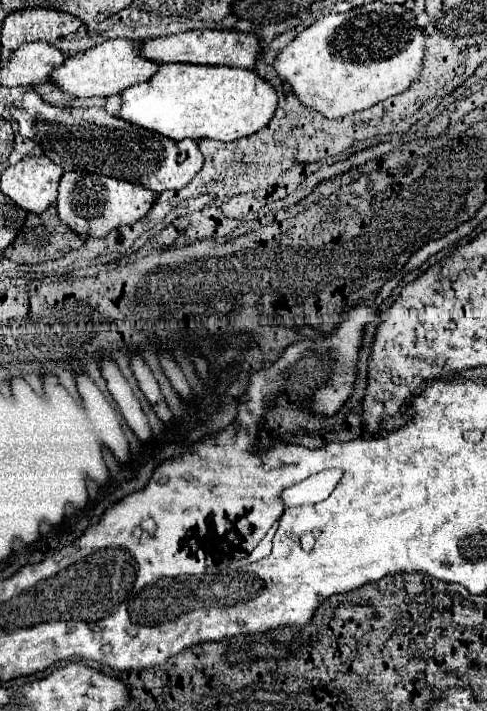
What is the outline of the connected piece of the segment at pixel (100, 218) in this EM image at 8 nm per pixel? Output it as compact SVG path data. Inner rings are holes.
M65 173L59 183L57 211L59 219L75 233L83 237L105 237L109 231L131 225L147 215L155 201L155 195L129 181L119 181L91 173Z

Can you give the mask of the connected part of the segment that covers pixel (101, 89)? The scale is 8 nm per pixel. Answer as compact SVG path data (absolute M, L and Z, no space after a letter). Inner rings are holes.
M109 39L99 43L97 47L91 47L83 53L77 53L73 57L67 57L65 63L53 71L53 81L59 85L59 89L63 89L69 95L75 97L109 97L115 93L121 93L123 89L143 83L147 79L151 79L151 75L155 75L159 71L159 63L157 61L143 61L143 57L139 57L135 53L135 45L139 45L139 41L131 41L131 39Z

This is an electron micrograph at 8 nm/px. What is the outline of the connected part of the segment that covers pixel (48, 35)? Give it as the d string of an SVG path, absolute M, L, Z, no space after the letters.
M19 9L9 13L3 21L1 43L7 49L17 49L19 45L45 41L57 43L61 37L77 31L81 21L69 13L55 9Z

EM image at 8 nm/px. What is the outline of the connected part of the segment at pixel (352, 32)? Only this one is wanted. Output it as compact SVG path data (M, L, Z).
M373 1L347 13L335 13L317 19L279 53L279 57L275 59L275 69L281 79L293 87L297 97L307 107L321 111L329 119L335 119L369 109L371 105L381 103L391 95L407 91L423 71L423 53L425 33L417 25L413 11L403 5L387 5L383 1Z

